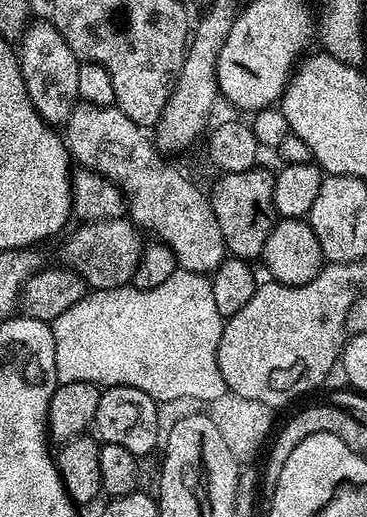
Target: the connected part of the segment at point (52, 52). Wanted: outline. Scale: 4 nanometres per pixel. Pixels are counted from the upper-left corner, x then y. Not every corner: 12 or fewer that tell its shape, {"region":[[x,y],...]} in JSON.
{"region":[[53,21],[18,42],[33,106],[58,126],[77,105],[81,63]]}

